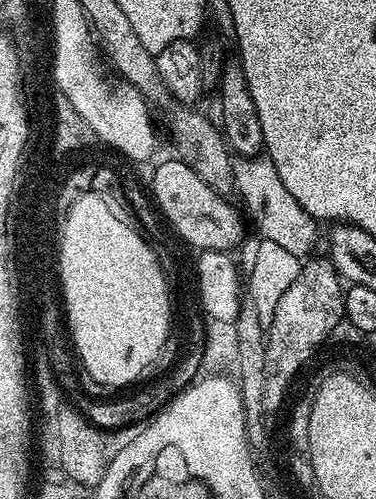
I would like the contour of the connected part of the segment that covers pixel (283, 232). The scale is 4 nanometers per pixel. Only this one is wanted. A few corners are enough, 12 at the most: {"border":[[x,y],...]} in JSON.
{"border":[[238,157],[236,193],[258,235],[300,260],[319,223],[269,157]]}

